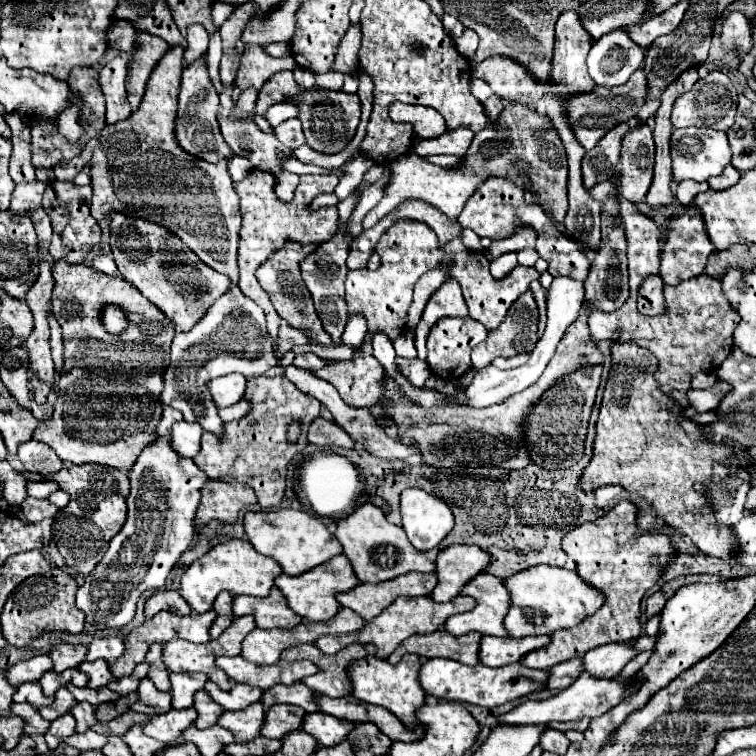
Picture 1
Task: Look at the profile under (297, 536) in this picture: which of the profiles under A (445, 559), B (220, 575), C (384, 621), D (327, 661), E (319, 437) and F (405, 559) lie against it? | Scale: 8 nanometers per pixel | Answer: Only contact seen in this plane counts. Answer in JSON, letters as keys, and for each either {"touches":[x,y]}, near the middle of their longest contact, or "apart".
{"A":"apart","B":{"touches":[264,554]},"C":"apart","D":"apart","E":"apart","F":{"touches":[338,542]}}

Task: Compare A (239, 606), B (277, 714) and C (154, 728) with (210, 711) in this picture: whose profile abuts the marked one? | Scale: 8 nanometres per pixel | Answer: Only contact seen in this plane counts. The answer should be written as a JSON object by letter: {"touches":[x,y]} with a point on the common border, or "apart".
{"A":"apart","B":"apart","C":{"touches":[196,714]}}

